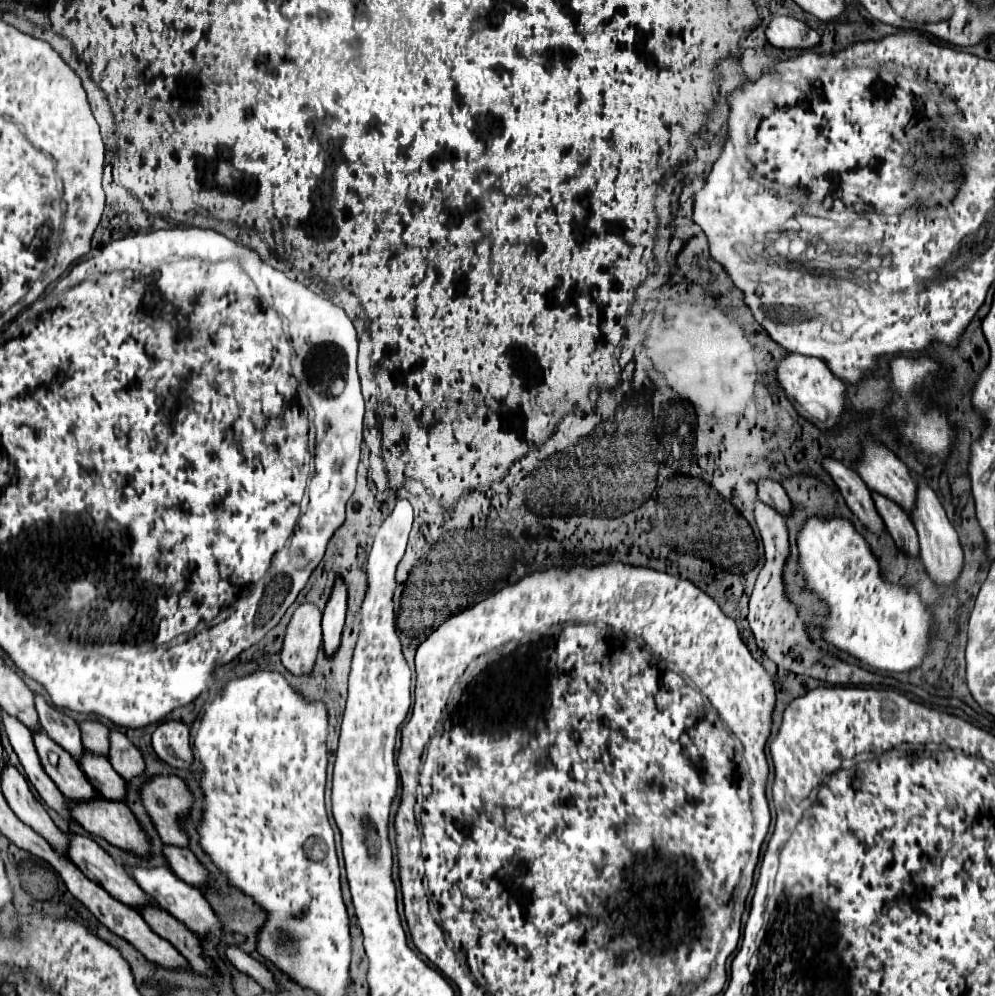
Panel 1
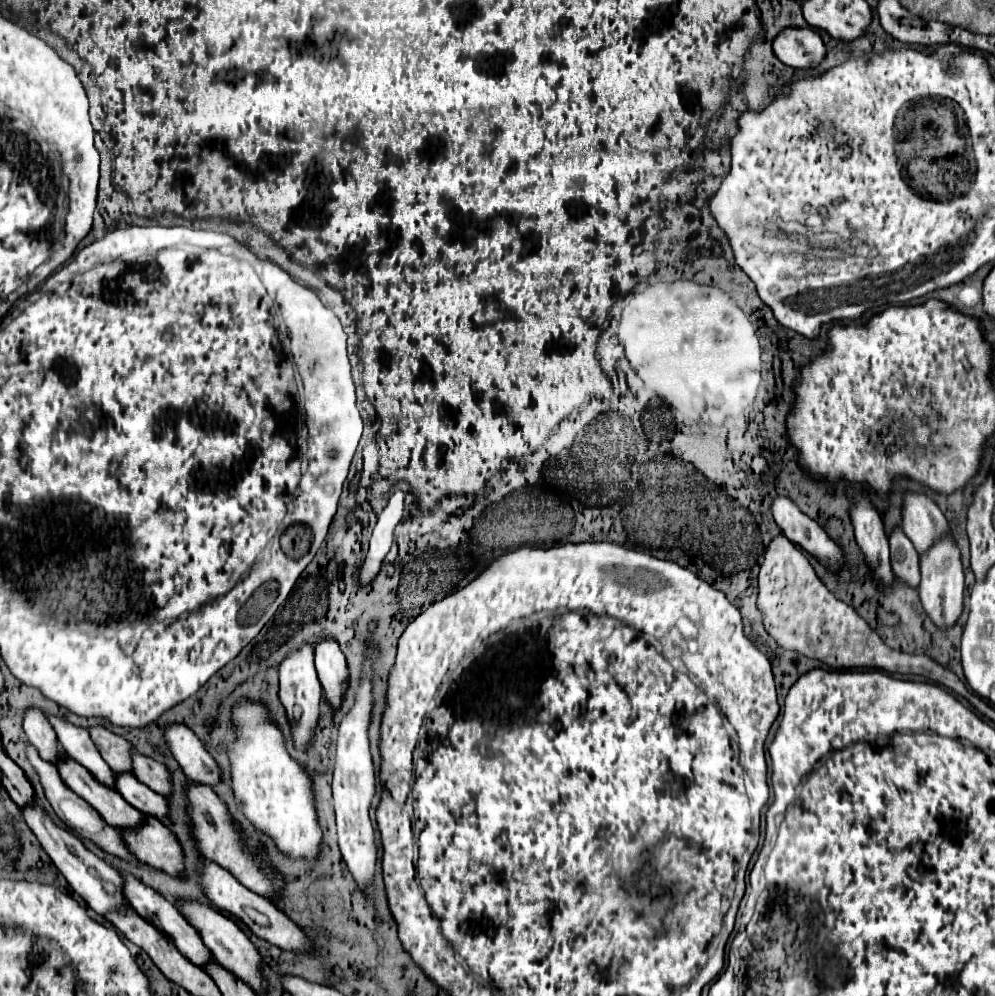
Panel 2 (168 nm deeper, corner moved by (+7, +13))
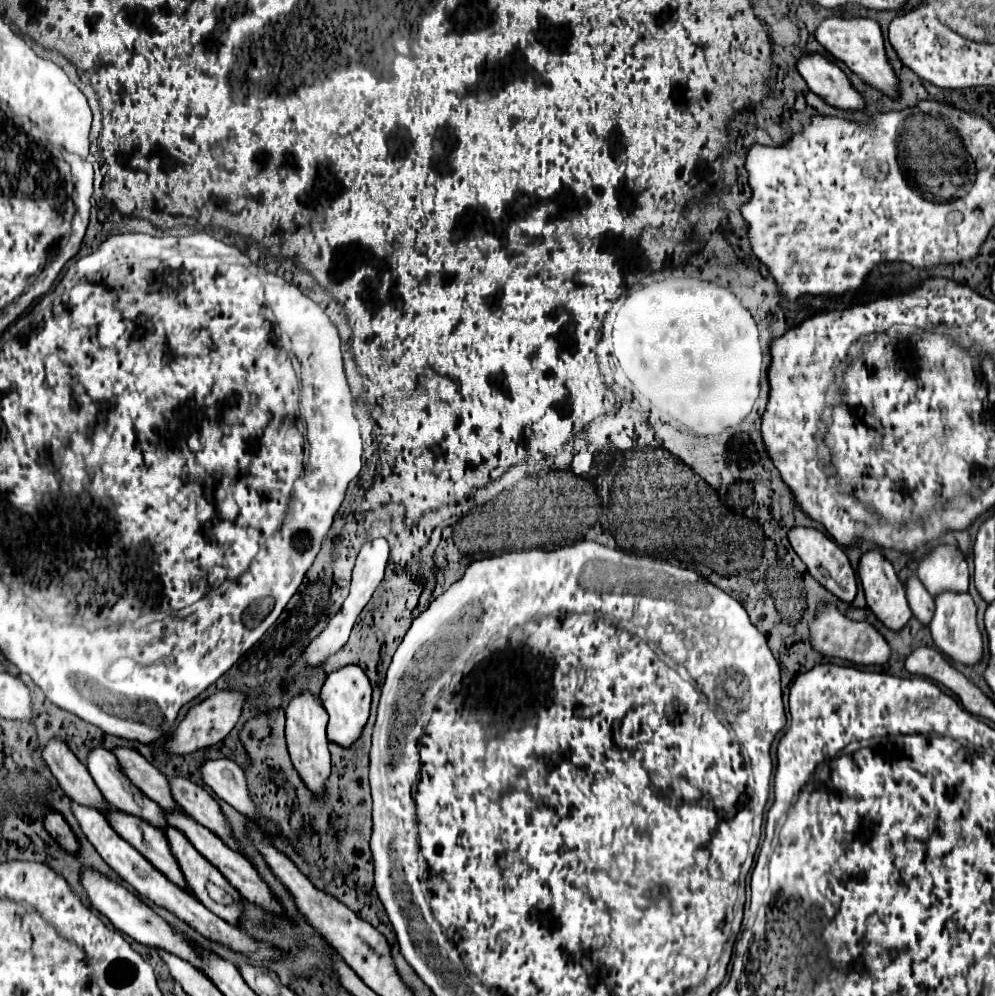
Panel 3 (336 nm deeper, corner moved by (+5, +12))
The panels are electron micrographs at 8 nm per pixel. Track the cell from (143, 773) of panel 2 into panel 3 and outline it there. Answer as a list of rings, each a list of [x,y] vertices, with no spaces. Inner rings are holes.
[[[170,777],[168,783],[170,783],[170,793],[172,793],[174,801],[188,815],[192,815],[196,821],[200,821],[200,825],[212,829],[228,847],[238,849],[236,841],[228,833],[228,827],[220,813],[218,801],[212,799],[210,793],[202,785],[196,785],[186,777]]]

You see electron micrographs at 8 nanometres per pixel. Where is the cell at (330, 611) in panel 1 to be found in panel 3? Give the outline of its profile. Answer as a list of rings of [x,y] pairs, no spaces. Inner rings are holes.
[[[344,665],[326,677],[324,687],[320,691],[320,699],[330,715],[330,721],[328,721],[328,739],[330,741],[334,741],[342,747],[350,747],[358,739],[358,735],[370,715],[370,697],[372,697],[370,681],[358,665]]]

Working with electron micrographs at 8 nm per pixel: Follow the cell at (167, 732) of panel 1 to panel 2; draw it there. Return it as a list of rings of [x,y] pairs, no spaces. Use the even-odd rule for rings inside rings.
[[[184,724],[168,726],[166,744],[188,780],[206,786],[216,786],[218,782],[222,782],[222,774],[216,760],[208,754],[204,744],[190,728],[186,728]]]

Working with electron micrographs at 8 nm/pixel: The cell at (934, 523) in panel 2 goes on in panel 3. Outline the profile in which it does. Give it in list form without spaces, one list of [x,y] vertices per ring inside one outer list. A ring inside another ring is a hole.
[[[940,543],[918,563],[918,577],[930,595],[940,591],[968,591],[968,565],[956,545]]]

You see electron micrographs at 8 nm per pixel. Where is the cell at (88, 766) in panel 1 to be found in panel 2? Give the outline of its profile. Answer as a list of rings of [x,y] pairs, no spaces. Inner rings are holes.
[[[116,774],[116,790],[122,794],[124,800],[128,800],[134,808],[144,812],[146,816],[164,820],[170,814],[168,800],[150,790],[146,784],[138,782],[136,776],[132,774]]]

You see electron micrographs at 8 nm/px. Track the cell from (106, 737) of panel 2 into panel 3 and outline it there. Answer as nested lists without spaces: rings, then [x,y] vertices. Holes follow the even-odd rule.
[[[116,747],[116,749],[112,749],[112,753],[124,767],[124,773],[128,775],[128,779],[144,795],[148,795],[152,801],[160,803],[162,809],[178,809],[178,805],[174,803],[172,795],[170,795],[168,779],[150,761],[146,761],[136,749]]]

